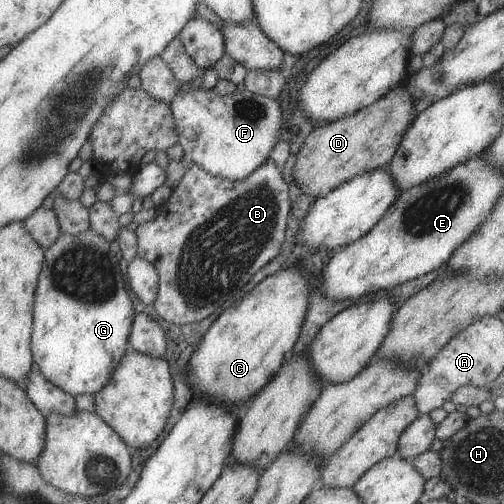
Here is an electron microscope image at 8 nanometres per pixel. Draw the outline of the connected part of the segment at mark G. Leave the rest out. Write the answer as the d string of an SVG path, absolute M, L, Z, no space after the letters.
M87 228L85 232L81 234L59 234L59 238L43 252L43 266L41 266L41 272L39 272L37 286L35 288L35 296L33 302L33 322L32 332L30 336L30 350L33 358L34 367L38 370L39 374L51 382L55 388L63 390L63 393L69 394L71 397L77 395L89 394L93 395L95 392L99 392L109 382L111 378L111 372L115 370L115 366L119 364L119 360L123 358L125 350L125 343L128 342L128 337L131 331L131 324L134 318L134 310L125 290L125 284L123 283L123 276L121 275L120 268L117 264L116 257L109 250L109 242L103 240L99 234L95 234L91 228Z

